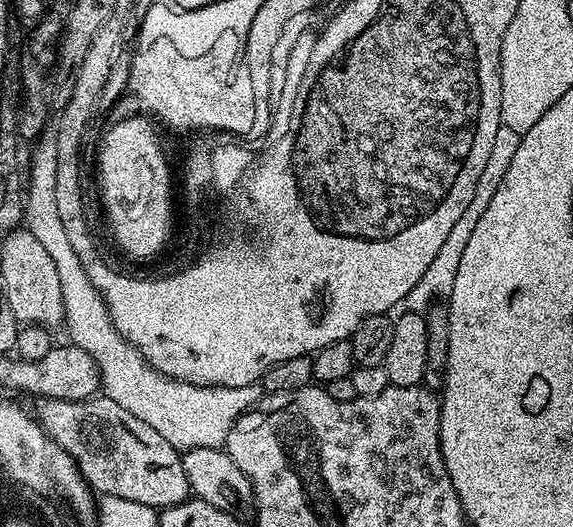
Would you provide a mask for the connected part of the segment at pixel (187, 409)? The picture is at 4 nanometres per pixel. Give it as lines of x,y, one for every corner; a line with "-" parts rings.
48,127
34,142
31,169
27,171
25,189
25,229
38,238
55,261
55,270
59,272
59,290
63,293
65,306
64,330
69,330
68,342
72,346
91,353
95,365
101,374
100,390
104,398
115,401
122,409
127,409
139,421
151,425
155,433
171,441
181,453
204,447
224,448
227,433
237,423
239,416
258,406
263,399
260,382
242,387
200,387
190,383
180,383
177,379
168,379
159,373
144,357
132,347
109,320
109,310
103,301
101,292
95,289
87,277
79,256
68,240
67,229
60,220
56,205
56,168
58,165
58,133
56,128

